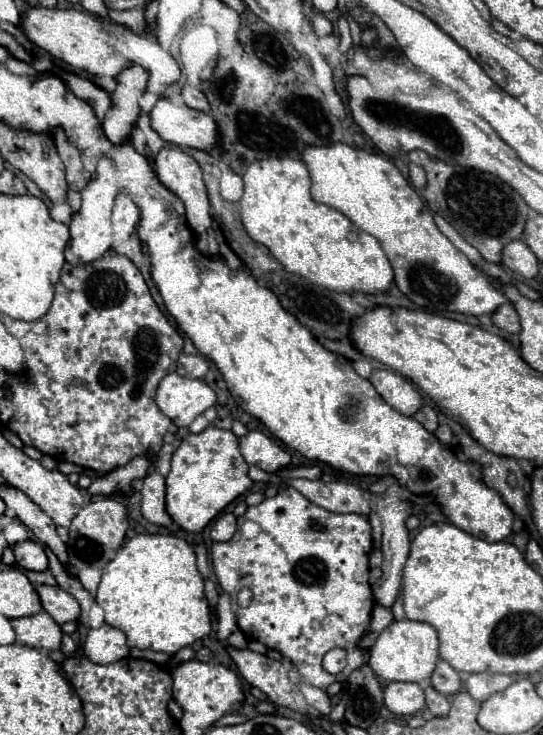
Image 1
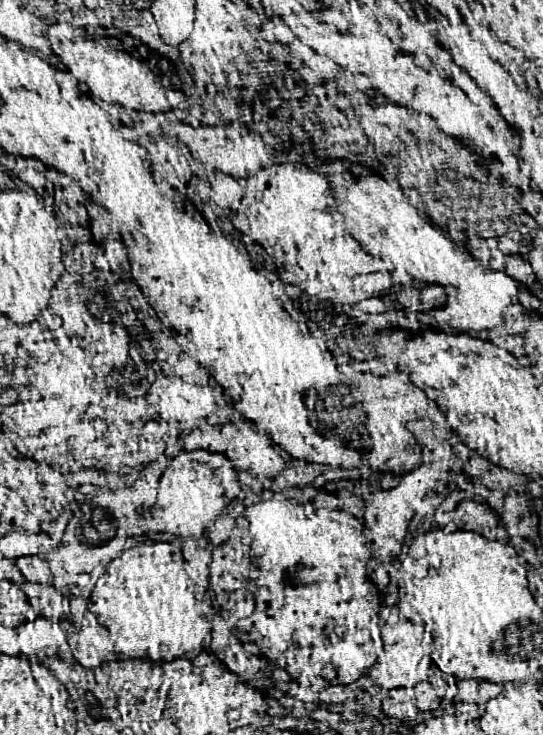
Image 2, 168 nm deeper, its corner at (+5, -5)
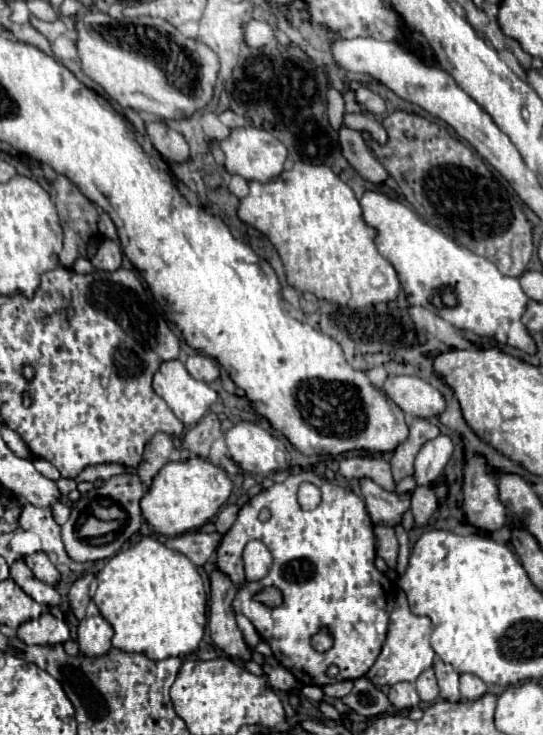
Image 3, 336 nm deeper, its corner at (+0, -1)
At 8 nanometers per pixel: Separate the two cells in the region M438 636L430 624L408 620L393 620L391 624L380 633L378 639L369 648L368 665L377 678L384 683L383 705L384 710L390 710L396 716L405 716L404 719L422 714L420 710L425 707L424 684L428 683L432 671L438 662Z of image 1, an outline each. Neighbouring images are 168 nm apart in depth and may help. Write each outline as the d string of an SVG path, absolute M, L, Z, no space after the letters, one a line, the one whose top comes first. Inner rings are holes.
M406 617L393 620L369 648L367 664L384 684L398 681L424 685L428 683L438 662L438 641L436 630L430 624L408 620Z
M390 682L383 686L384 710L390 710L396 716L405 716L404 719L422 714L420 710L425 707L424 686L415 682Z

